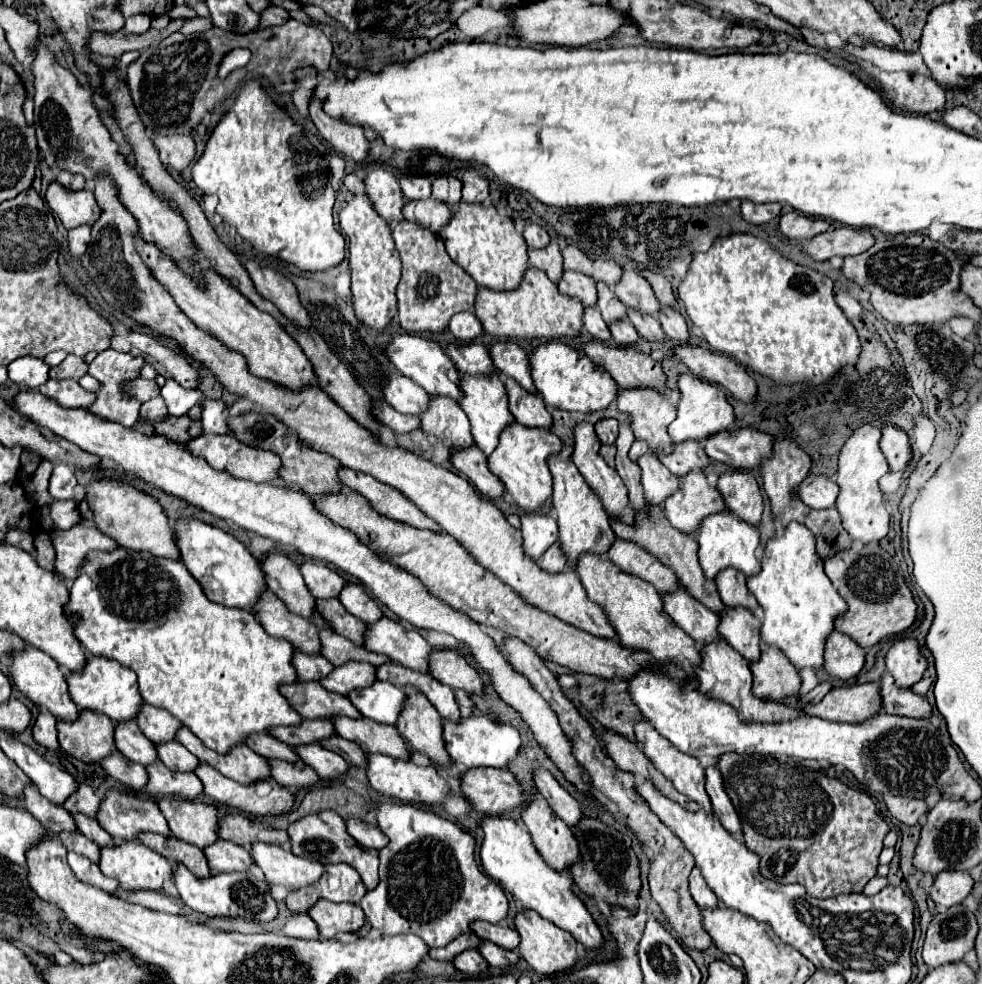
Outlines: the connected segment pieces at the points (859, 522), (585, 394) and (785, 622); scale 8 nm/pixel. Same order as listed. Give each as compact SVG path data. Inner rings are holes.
M871 424L859 426L855 430L855 434L851 434L845 440L845 444L841 446L839 460L837 460L839 468L837 468L835 482L839 484L839 496L837 496L835 508L839 510L843 528L849 532L849 536L853 540L861 540L861 542L881 540L889 532L891 516L885 508L883 492L879 490L879 478L889 472L889 464L879 448L879 436L881 436L879 428L875 428Z
M559 340L539 344L529 354L529 366L531 366L531 378L537 388L537 392L543 396L543 400L549 406L569 410L569 412L597 412L605 410L611 402L617 398L617 384L603 372L603 368L593 366L591 360L577 352L575 348L567 348L569 344L563 344Z
M789 522L779 536L773 536L765 546L761 570L747 578L747 588L765 612L763 644L777 646L795 668L821 668L825 638L833 632L833 622L847 610L847 604L823 572L811 530L799 522Z

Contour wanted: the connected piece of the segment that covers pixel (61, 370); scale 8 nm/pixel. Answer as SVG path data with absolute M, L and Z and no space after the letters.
M69 354L59 366L53 366L53 368L49 370L49 376L51 376L51 378L57 378L57 380L65 380L65 378L79 380L85 372L87 372L85 360Z

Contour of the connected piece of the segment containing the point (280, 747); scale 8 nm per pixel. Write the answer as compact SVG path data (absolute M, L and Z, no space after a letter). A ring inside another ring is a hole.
M261 732L259 736L249 736L247 746L263 758L277 758L277 760L285 760L285 762L297 762L299 760L297 754L293 754L291 746L275 740L267 732Z

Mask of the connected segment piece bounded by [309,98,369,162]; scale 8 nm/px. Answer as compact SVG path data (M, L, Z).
M311 98L309 100L309 116L317 126L319 134L341 154L353 160L363 160L369 152L369 142L363 134L363 128L357 124L347 124L345 120L331 120L323 112L323 102Z

